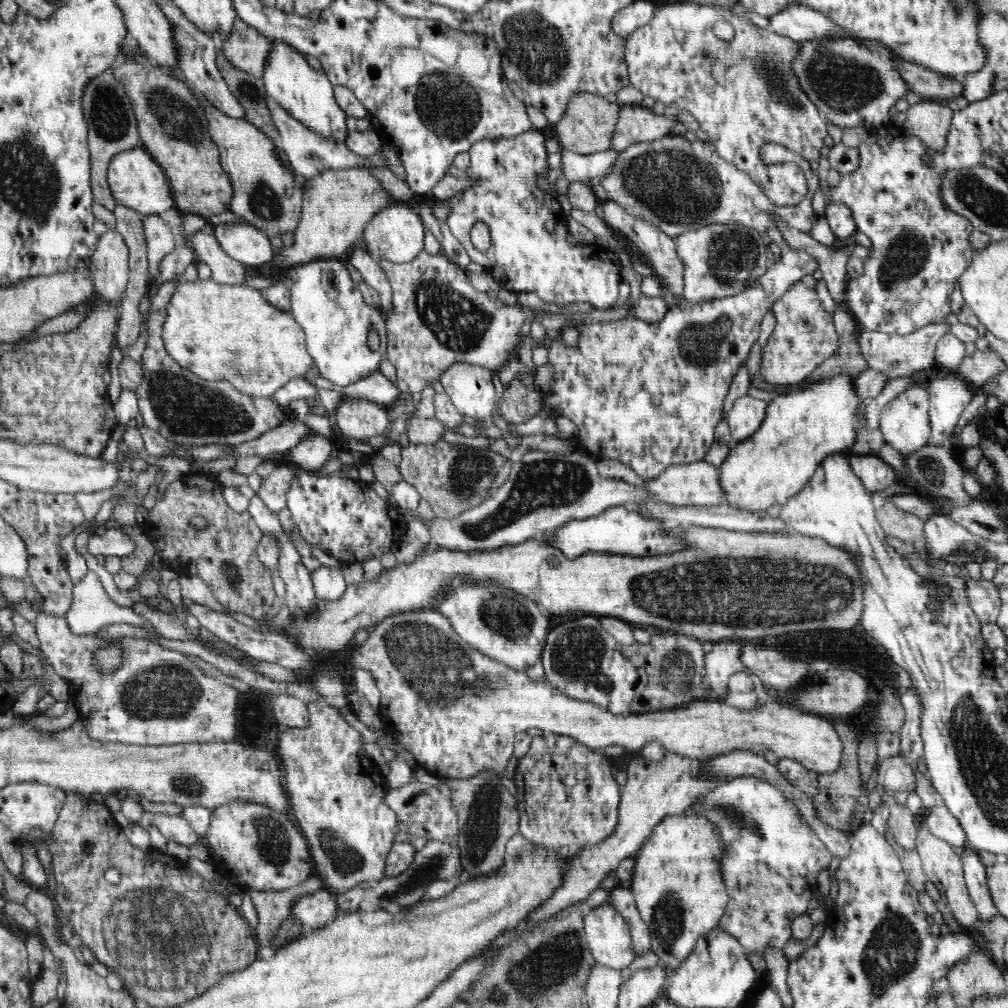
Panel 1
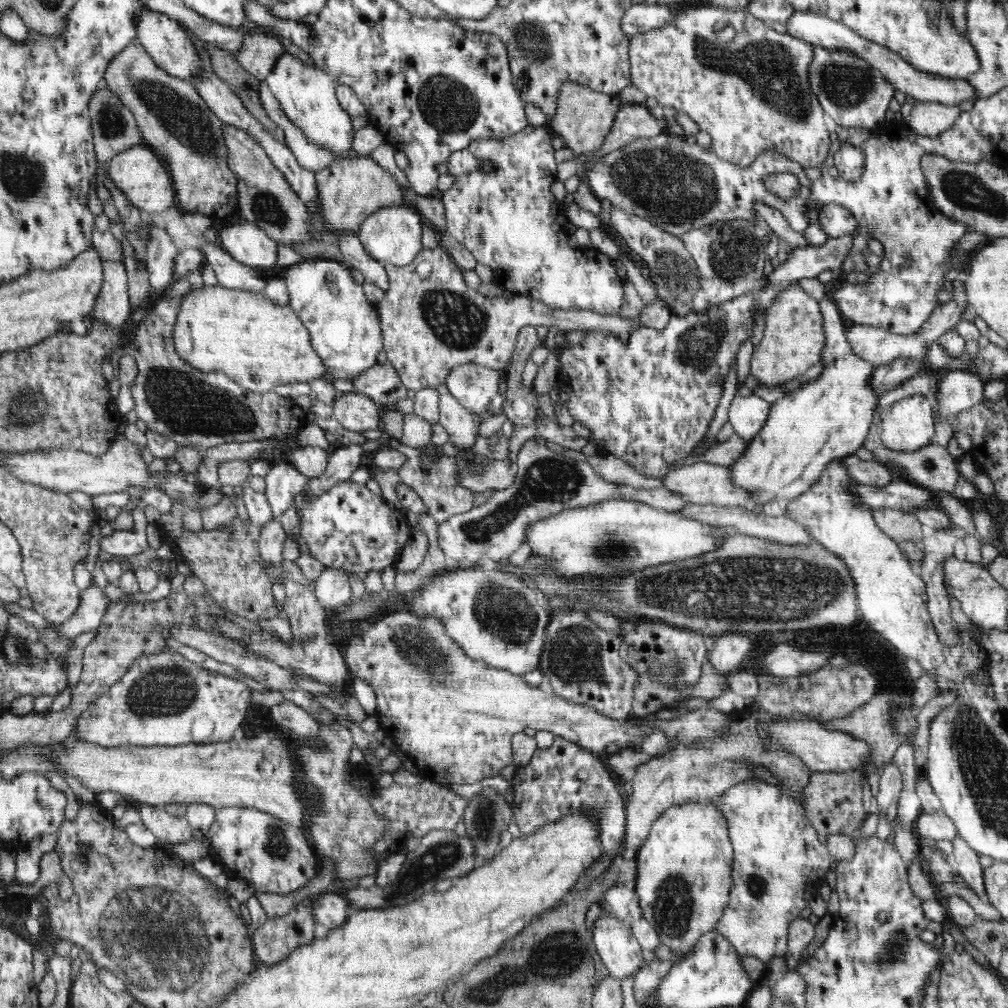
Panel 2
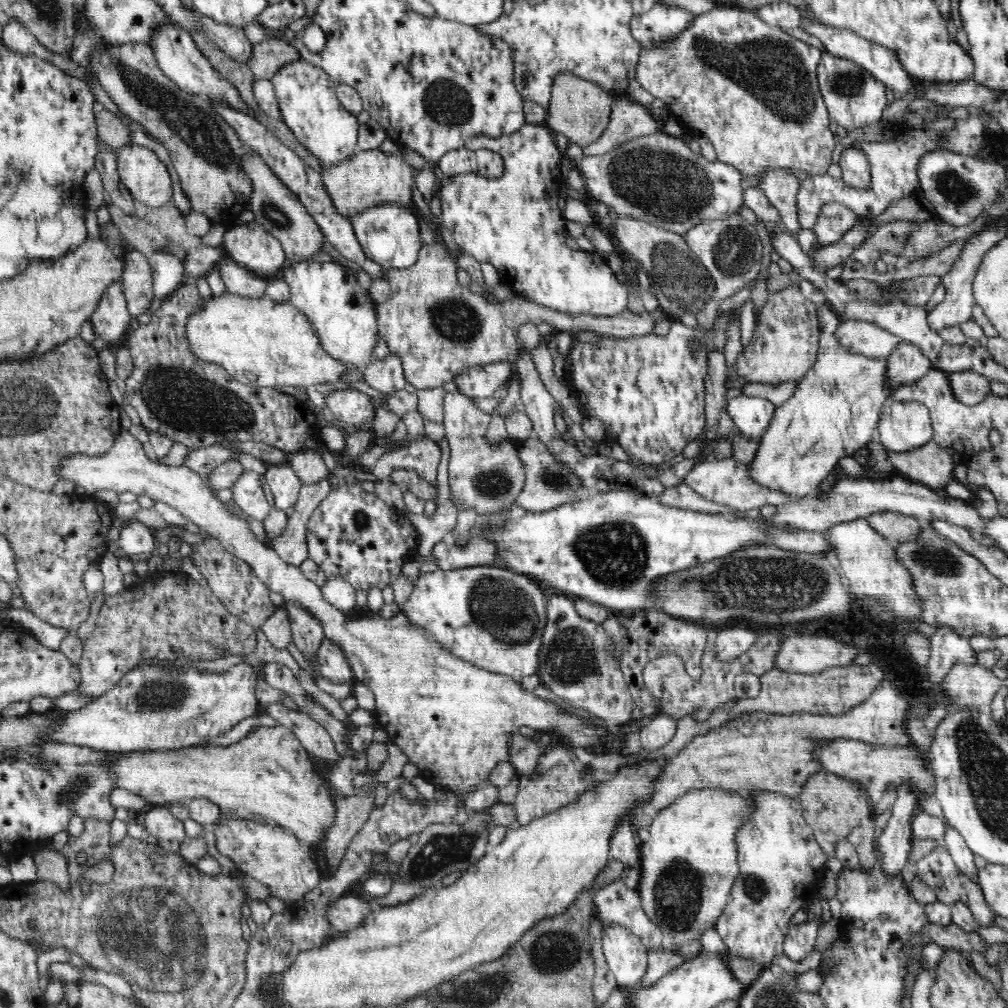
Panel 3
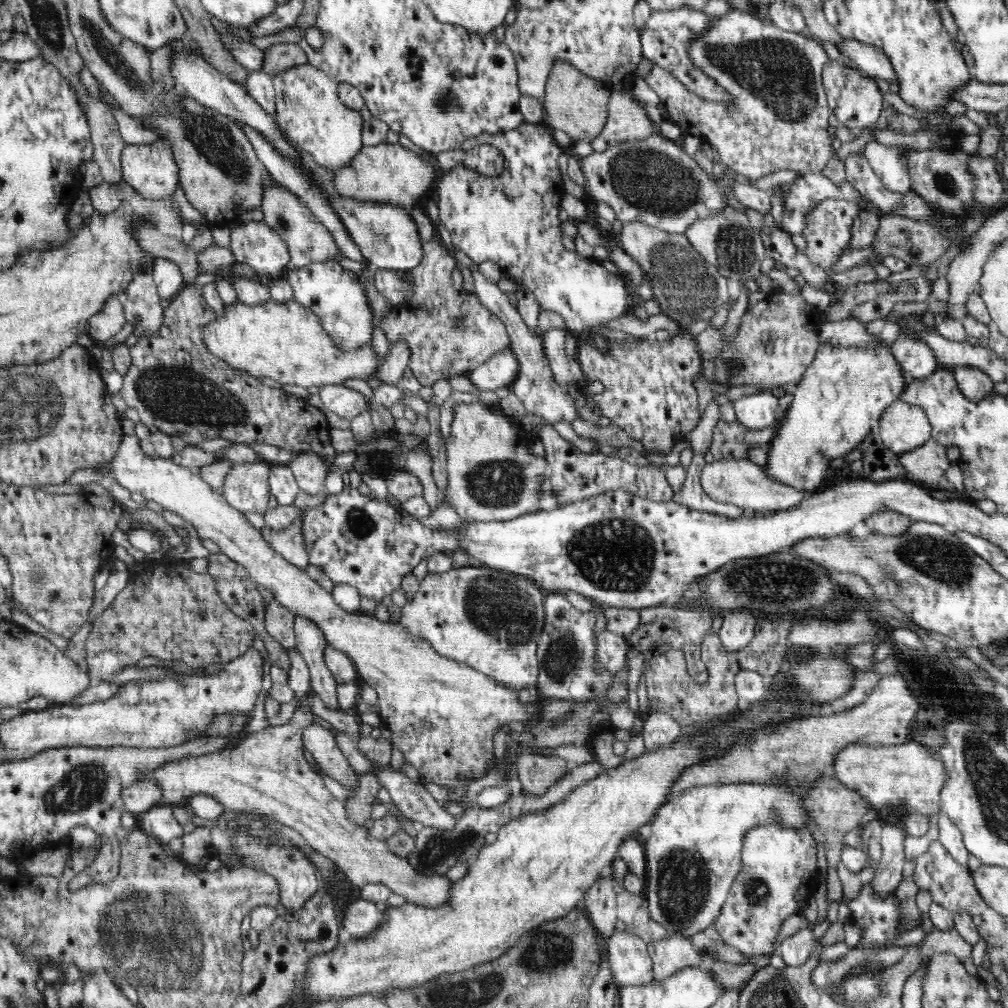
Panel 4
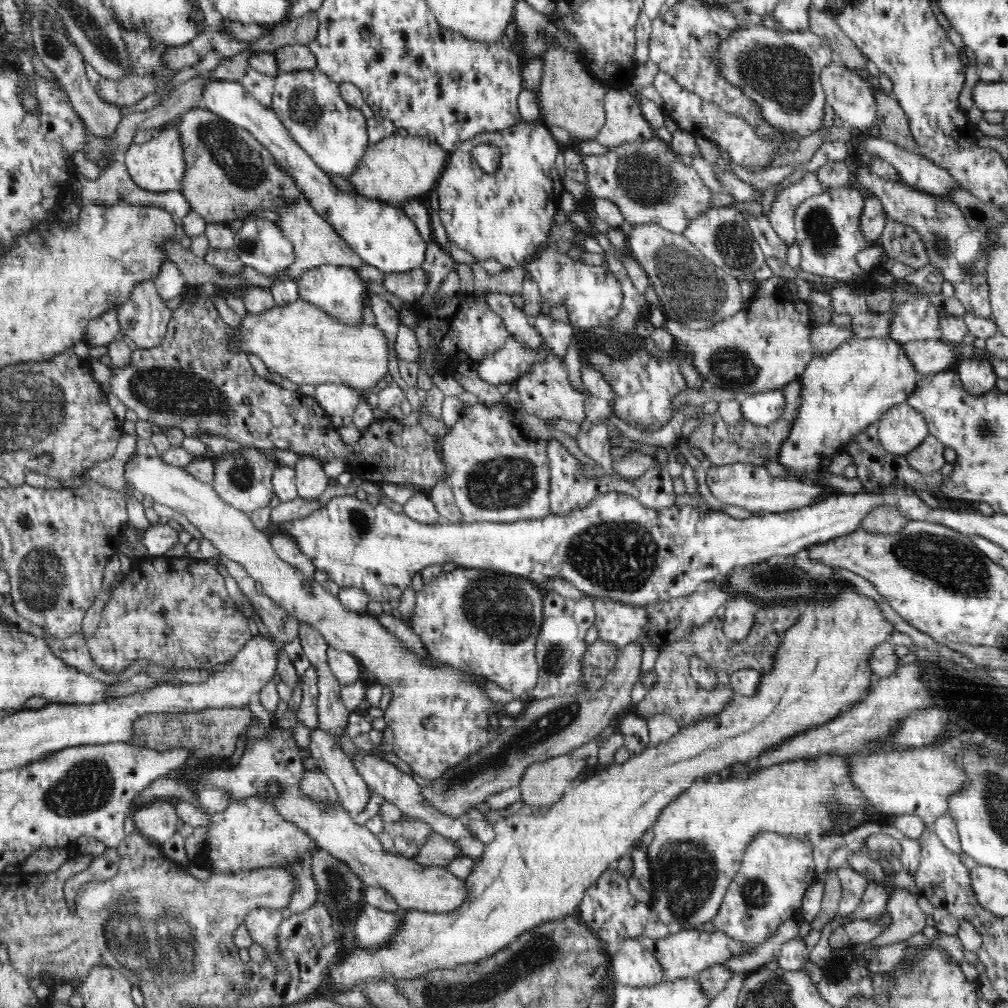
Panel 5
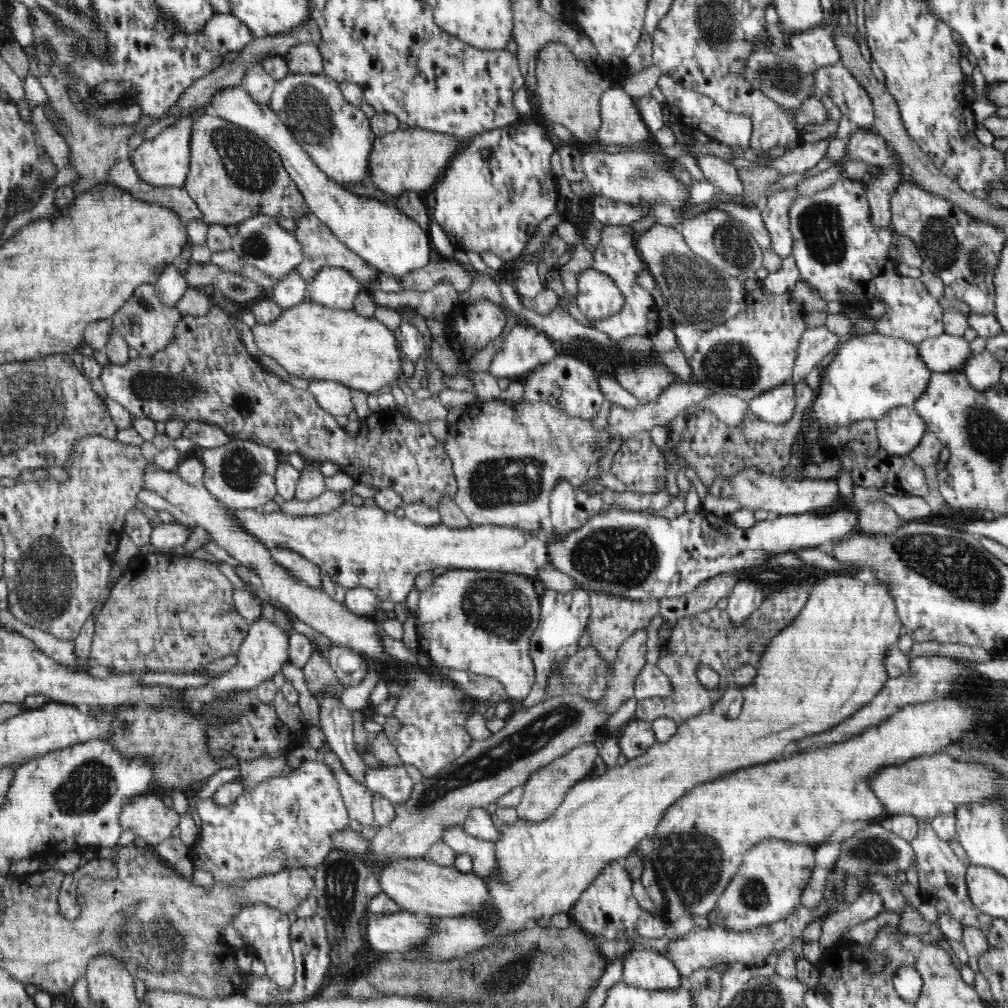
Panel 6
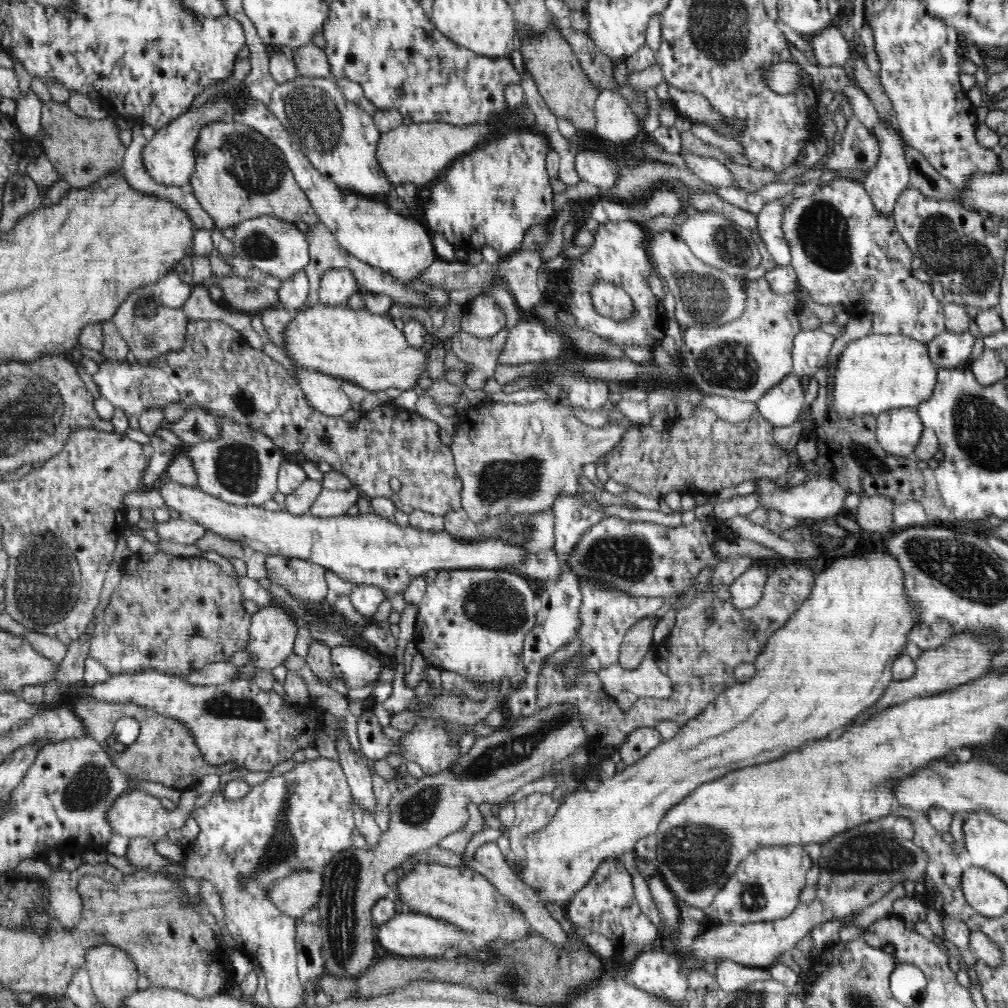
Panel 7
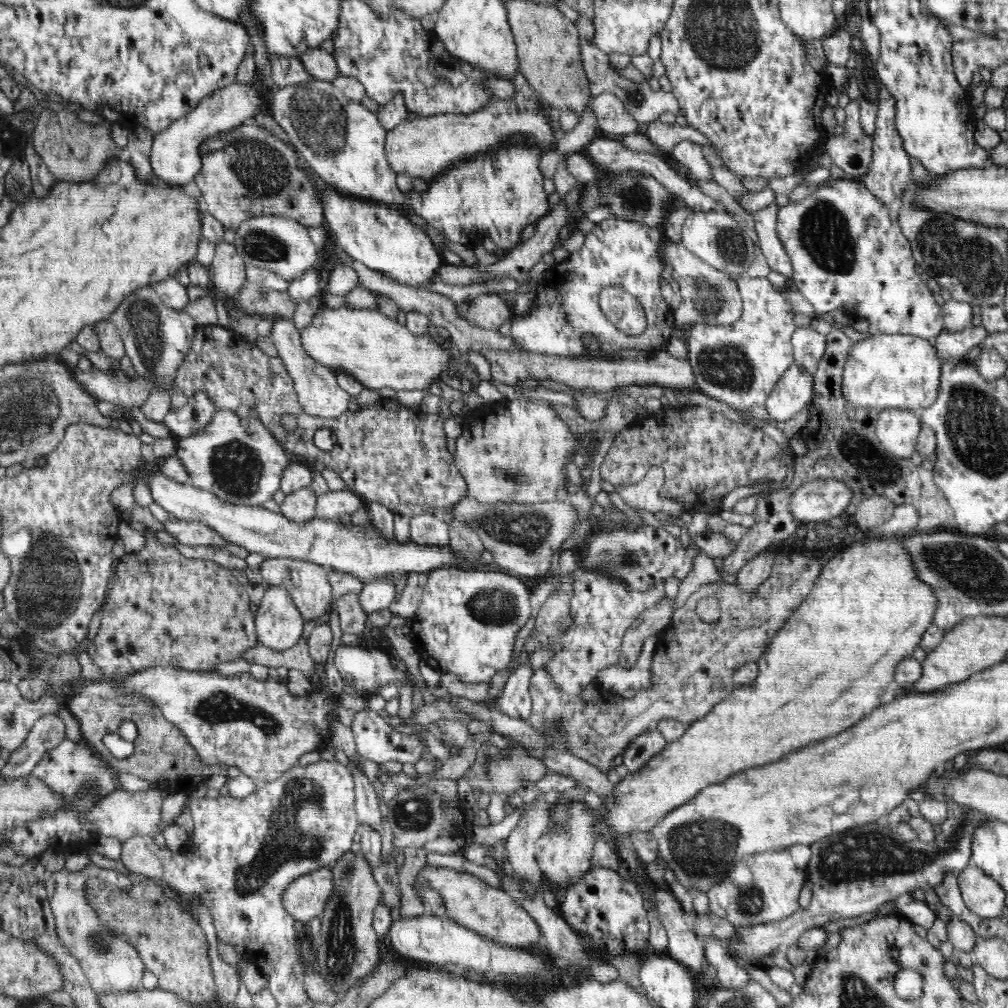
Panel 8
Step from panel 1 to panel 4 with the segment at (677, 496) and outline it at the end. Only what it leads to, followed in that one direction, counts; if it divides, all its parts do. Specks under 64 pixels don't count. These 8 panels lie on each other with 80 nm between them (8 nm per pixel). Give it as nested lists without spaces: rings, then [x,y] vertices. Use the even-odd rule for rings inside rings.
[[[748,459],[714,460],[712,463],[706,463],[699,479],[701,488],[712,500],[732,504],[742,508],[748,514],[752,511],[760,514],[762,510],[768,510],[769,512],[788,510],[811,494],[807,490],[796,490],[789,484],[780,484],[777,480],[767,478],[762,467]]]

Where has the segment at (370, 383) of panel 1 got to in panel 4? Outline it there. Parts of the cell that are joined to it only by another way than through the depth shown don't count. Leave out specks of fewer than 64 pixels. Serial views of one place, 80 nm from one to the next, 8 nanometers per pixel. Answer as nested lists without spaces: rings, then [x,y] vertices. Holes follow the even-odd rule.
[[[398,340],[396,344],[389,347],[389,353],[379,364],[373,383],[398,387],[402,380],[402,374],[409,364],[409,358],[409,348],[405,344],[405,340]]]

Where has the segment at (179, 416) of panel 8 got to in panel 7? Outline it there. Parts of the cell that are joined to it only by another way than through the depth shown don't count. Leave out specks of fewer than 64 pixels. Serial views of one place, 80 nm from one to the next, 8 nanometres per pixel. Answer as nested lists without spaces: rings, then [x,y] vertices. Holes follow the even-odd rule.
[[[190,406],[185,412],[184,419],[174,424],[164,421],[164,428],[176,433],[185,445],[216,440],[220,436],[216,416],[199,406]]]

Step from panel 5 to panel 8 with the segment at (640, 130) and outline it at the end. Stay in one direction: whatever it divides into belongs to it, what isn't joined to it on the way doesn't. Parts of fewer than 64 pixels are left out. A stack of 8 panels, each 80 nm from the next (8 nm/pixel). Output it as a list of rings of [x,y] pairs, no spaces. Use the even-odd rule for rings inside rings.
[[[615,94],[595,95],[591,101],[591,106],[596,115],[597,128],[604,136],[617,139],[626,136],[626,134],[638,133],[640,123]]]

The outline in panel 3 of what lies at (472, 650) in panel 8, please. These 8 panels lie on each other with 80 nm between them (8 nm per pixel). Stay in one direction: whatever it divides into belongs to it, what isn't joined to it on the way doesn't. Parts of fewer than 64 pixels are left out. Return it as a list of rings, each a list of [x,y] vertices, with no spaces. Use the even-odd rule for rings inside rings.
[[[502,566],[437,569],[419,575],[400,612],[415,626],[428,630],[453,656],[492,673],[508,675],[521,684],[524,676],[536,674],[540,666],[539,653],[547,623],[546,600],[541,589],[532,578]]]

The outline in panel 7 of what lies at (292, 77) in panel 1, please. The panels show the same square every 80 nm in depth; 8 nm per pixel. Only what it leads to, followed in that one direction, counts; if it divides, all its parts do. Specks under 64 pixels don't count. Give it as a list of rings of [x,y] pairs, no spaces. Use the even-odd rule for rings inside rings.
[[[298,75],[294,80],[289,80],[280,84],[277,84],[274,87],[273,93],[271,94],[270,102],[267,104],[267,107],[276,115],[276,118],[286,127],[288,133],[292,135],[292,140],[299,144],[300,149],[304,152],[304,155],[310,160],[311,164],[328,180],[334,182],[341,190],[350,193],[356,193],[360,196],[369,198],[373,194],[382,194],[394,192],[395,188],[390,185],[390,181],[386,179],[383,175],[378,161],[376,161],[376,150],[378,143],[380,142],[380,132],[375,125],[373,116],[368,112],[360,109],[359,105],[350,102],[343,94],[340,92],[336,80],[333,77],[303,77]]]

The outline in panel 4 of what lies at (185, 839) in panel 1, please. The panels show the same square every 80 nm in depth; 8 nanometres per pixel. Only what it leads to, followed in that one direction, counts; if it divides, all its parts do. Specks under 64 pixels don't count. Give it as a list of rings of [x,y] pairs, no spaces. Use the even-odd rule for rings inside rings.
[[[156,804],[146,812],[136,815],[137,829],[152,835],[166,847],[172,838],[180,838],[184,834],[182,825],[172,814],[172,804]]]

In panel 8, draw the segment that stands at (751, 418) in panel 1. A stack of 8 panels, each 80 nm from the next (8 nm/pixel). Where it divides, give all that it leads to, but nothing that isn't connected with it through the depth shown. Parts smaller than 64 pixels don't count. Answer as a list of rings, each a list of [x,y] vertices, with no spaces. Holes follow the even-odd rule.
[[[795,363],[788,367],[765,402],[770,419],[776,422],[792,420],[806,406],[813,394],[811,373]]]

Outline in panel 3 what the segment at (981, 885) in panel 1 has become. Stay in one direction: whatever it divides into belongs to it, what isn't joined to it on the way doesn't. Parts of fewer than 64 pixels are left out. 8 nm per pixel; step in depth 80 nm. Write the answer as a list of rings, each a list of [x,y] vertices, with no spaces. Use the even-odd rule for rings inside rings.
[[[945,817],[944,823],[946,823],[946,834],[944,834],[944,838],[941,840],[945,842],[946,849],[951,854],[958,870],[970,880],[978,883],[979,868],[974,863],[975,854],[967,847],[963,836],[947,824]]]

